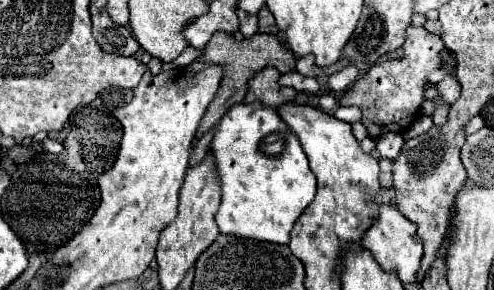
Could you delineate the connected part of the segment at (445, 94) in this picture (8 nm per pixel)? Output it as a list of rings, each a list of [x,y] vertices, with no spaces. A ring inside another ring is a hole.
[[[446,76],[444,80],[440,80],[436,84],[436,88],[438,88],[438,92],[442,94],[442,98],[448,104],[452,104],[452,100],[456,100],[460,96],[460,84],[458,84],[458,80],[454,76]]]

